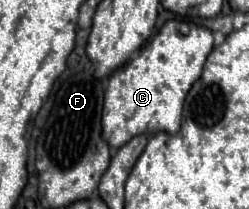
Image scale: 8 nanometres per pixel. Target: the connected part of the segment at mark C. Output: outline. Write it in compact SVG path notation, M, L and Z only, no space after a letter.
M176 21L164 23L158 35L144 49L140 49L140 53L136 53L128 65L118 69L108 79L102 109L104 141L118 149L142 133L164 131L176 135L180 131L184 99L192 83L198 81L198 75L202 75L202 67L206 63L206 55L212 51L212 45L212 31L206 27L190 23L190 33L182 35Z

